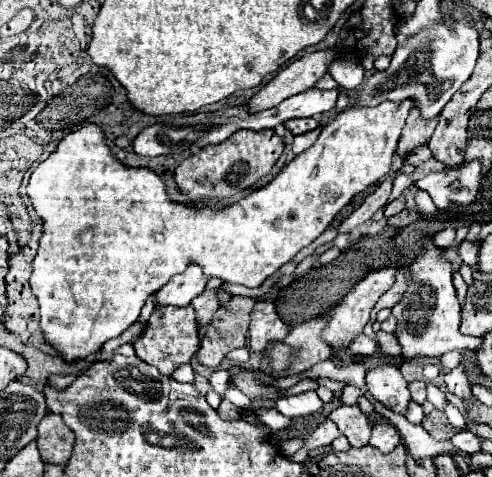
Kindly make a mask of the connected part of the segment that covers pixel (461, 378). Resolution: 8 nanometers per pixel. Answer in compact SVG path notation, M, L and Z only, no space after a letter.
M458 365L456 369L452 369L450 373L446 373L446 387L450 393L458 395L462 401L464 399L472 399L472 391L468 387L468 379L466 379L466 373L464 373L464 367Z

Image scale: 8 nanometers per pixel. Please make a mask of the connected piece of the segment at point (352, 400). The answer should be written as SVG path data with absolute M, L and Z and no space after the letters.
M346 386L342 390L342 395L340 397L340 404L345 404L345 405L353 405L357 402L358 398L362 395L364 395L364 392L354 386Z

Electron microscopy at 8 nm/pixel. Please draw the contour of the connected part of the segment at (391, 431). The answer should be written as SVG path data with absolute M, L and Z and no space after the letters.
M376 423L372 427L372 439L370 439L370 445L376 447L378 451L382 453L390 453L394 451L394 447L400 443L400 435L398 435L398 429L390 423Z

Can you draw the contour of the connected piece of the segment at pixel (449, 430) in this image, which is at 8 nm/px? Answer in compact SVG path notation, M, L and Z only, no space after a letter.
M434 409L430 415L426 415L426 417L424 417L422 427L424 427L424 429L426 429L434 439L438 439L438 441L452 439L452 435L454 435L454 433L460 433L460 429L452 427L452 425L448 423L446 415L444 415L442 411L438 411L438 409Z

